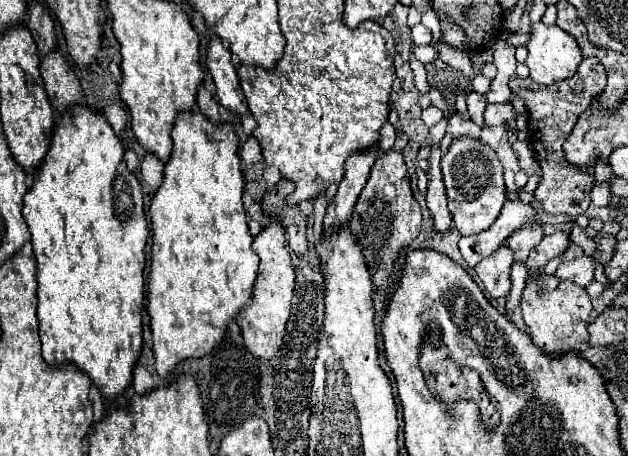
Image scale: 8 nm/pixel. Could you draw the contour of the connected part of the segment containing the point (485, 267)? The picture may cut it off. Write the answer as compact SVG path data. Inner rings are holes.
M503 245L493 253L493 257L481 261L475 267L475 273L481 279L489 297L499 299L499 297L507 295L507 291L511 287L511 279L509 279L511 265L513 265L513 253L509 247Z

